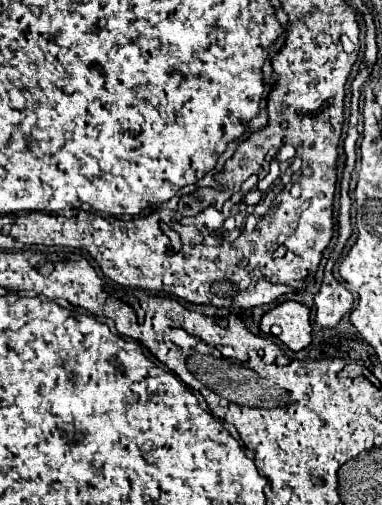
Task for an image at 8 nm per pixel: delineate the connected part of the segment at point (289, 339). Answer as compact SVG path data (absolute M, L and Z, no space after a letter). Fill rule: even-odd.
M287 300L261 318L261 332L271 334L271 326L279 326L279 340L291 350L303 350L311 342L311 324L309 324L309 308L305 304Z

